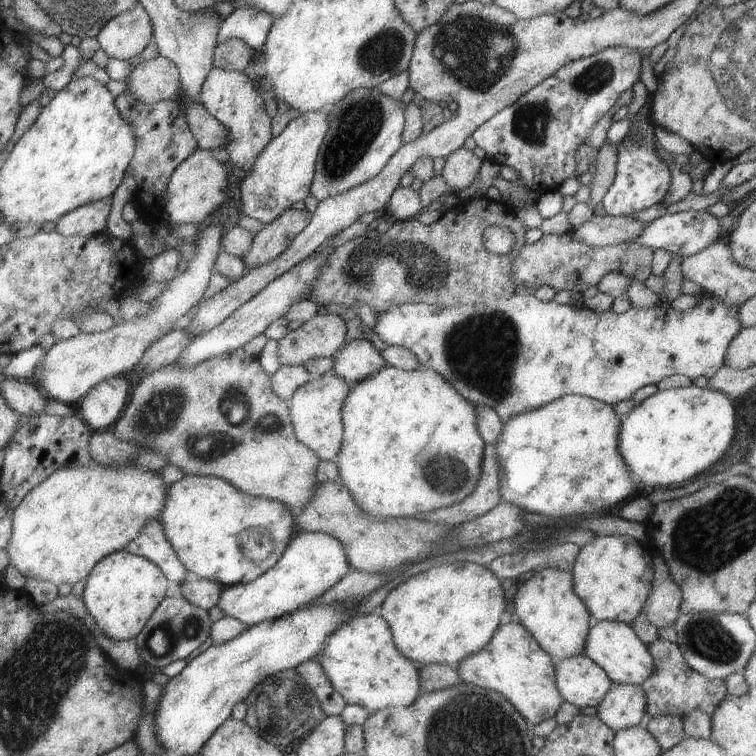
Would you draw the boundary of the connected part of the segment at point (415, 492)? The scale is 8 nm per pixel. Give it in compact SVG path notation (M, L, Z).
M385 366L376 374L367 376L363 381L351 384L347 397L342 405L342 422L344 425L342 444L339 453L331 460L338 467L340 476L348 490L352 493L356 504L365 512L377 517L408 518L416 517L442 507L447 507L469 497L475 490L482 474L483 456L485 455L485 440L477 425L475 406L464 398L446 378L428 367L405 371L395 366Z

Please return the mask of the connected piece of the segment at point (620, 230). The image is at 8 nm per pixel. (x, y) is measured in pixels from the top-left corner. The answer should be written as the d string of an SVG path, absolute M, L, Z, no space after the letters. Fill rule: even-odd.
M595 215L590 222L573 227L570 237L595 247L617 245L637 239L646 225L636 217L626 215Z

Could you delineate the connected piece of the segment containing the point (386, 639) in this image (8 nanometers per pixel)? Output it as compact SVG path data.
M377 611L367 615L354 616L340 625L339 629L336 629L324 641L322 652L318 653L314 659L323 666L324 674L347 704L360 705L370 711L405 707L411 705L421 693L420 667L398 650L394 642L393 632Z

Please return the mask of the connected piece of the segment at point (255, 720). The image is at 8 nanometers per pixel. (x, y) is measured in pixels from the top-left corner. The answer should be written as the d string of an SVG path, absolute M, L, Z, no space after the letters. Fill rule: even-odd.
M284 669L259 682L245 698L247 715L243 720L264 740L280 750L296 750L300 742L324 720L320 703L296 669Z

